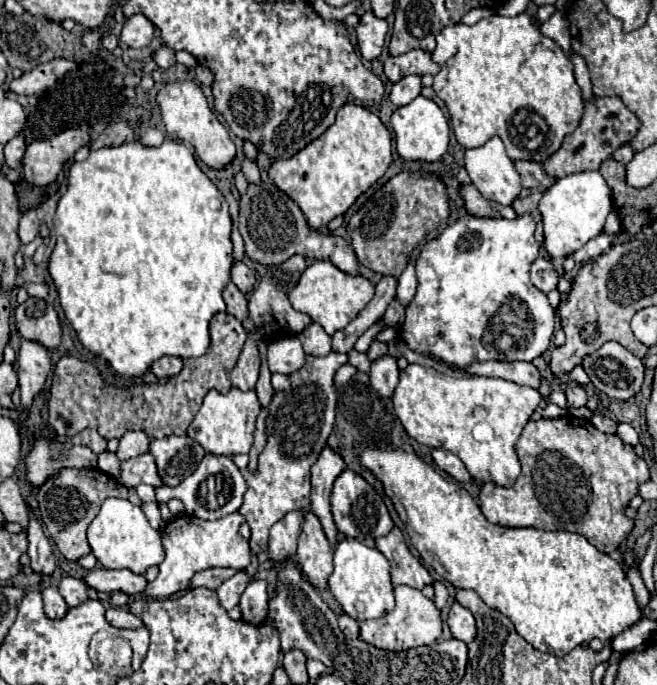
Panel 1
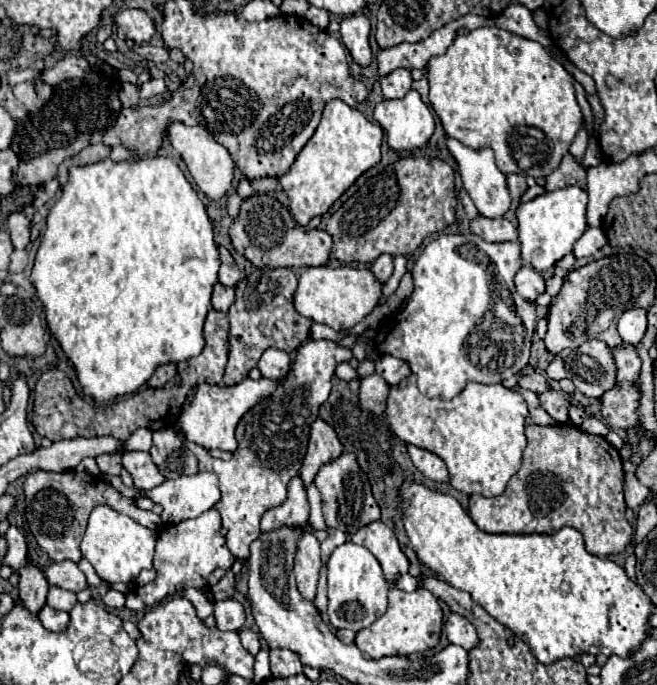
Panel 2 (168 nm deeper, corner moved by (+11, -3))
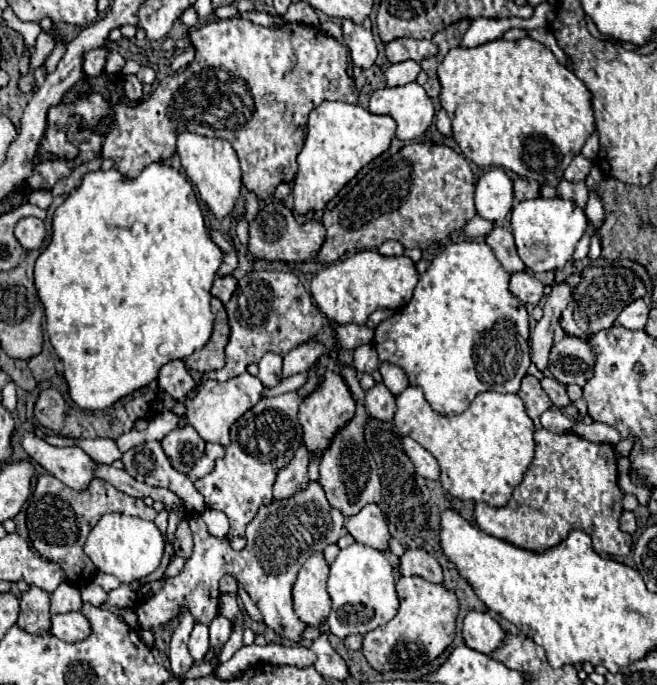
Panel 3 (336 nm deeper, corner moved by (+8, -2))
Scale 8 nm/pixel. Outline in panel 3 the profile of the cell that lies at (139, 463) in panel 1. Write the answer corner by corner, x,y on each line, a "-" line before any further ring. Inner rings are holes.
150,441
128,449
122,455
122,463
126,473
134,479
144,481
150,487
166,487
174,491
184,501
190,515
204,511
204,497
200,497
200,493
184,473
176,471
170,465
160,441

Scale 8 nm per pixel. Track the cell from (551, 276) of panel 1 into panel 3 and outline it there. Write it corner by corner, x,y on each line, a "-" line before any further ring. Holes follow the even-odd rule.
524,271
524,273
514,273
512,275
512,279
510,279
510,293
514,295
514,297
518,297
524,305
528,305
528,307
534,307
534,305
538,305
538,301
540,301
540,297
544,295
544,287
542,287
542,283
532,275
532,273
528,273
528,271

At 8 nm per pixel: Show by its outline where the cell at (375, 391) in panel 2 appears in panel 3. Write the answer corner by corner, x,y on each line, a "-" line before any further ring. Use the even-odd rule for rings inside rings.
378,383
378,385
374,385
370,391
366,391
364,407
366,407
368,415
372,415
374,419
392,421
392,419
394,419
394,413
396,413
396,399
394,399
394,395
386,389
384,383

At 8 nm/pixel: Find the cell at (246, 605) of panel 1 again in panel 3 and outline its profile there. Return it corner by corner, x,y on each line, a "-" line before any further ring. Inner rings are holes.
218,615
218,617
210,623
210,647
212,647
212,651
214,651
212,661
218,661
220,651
222,651
224,643
226,643
228,637
230,637
230,631
232,631
232,623
230,623
226,617
222,617
222,615

